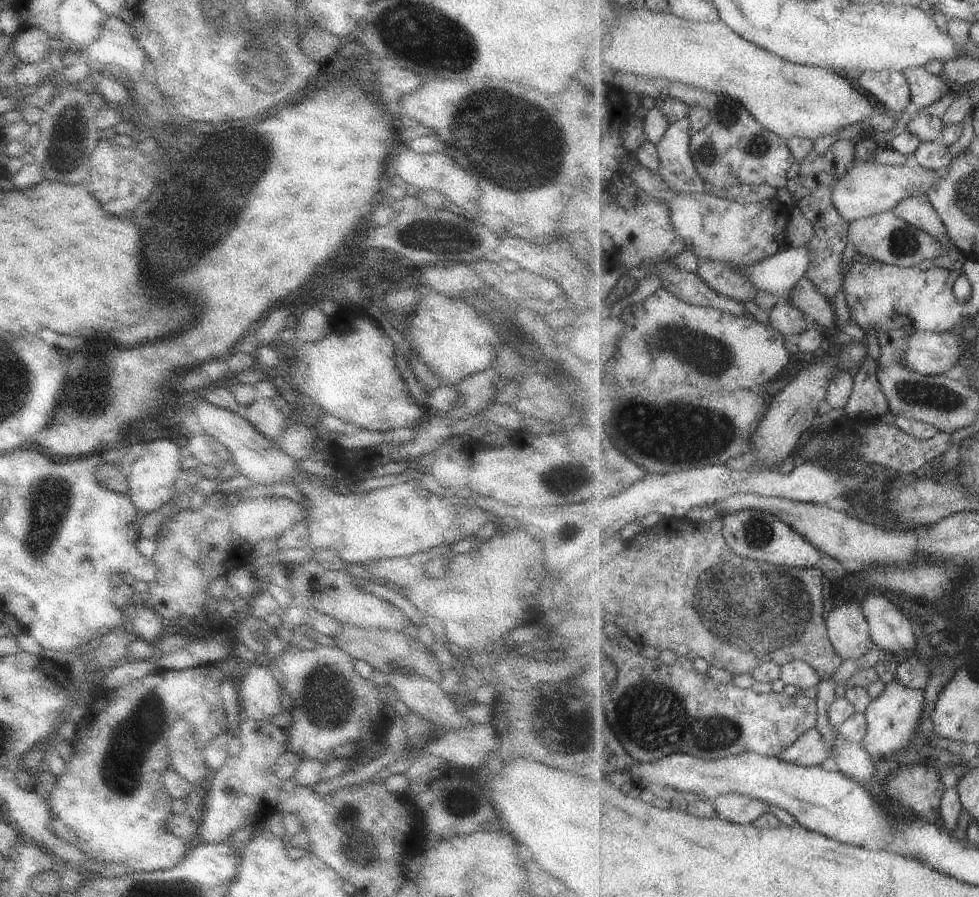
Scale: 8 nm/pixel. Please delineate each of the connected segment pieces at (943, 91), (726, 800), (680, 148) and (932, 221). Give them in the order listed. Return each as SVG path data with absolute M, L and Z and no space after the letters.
M924 66L910 68L905 73L911 84L915 108L924 110L952 92L951 83L942 80L942 77L936 73L928 72Z
M736 793L720 795L713 802L716 808L720 808L720 816L724 820L742 822L742 824L754 824L770 806L764 800Z
M688 116L680 122L671 124L664 140L657 144L660 158L663 161L659 173L676 190L680 190L680 188L686 190L686 182L696 180L696 184L692 184L692 190L688 190L688 192L718 194L718 187L714 184L708 184L700 176L695 162L695 153L692 152L693 136L691 120Z
M914 194L904 198L896 208L892 208L892 211L908 223L922 228L924 232L930 232L942 244L952 244L953 240L948 234L943 216L940 216L935 204L932 204L929 194Z

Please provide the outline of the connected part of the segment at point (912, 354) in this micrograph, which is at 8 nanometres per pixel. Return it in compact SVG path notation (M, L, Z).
M918 332L908 338L908 350L904 352L904 364L914 372L932 376L948 372L962 354L960 338L938 332Z

